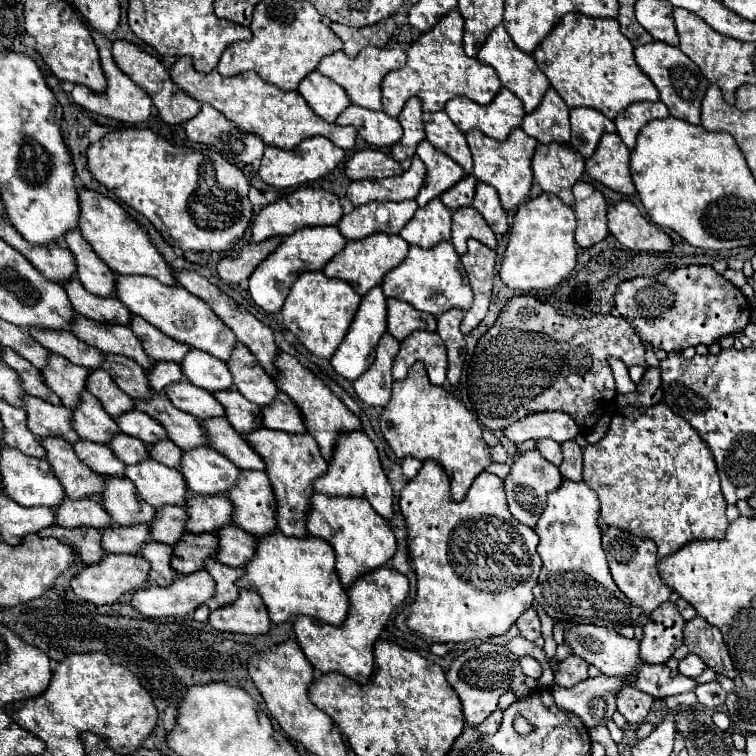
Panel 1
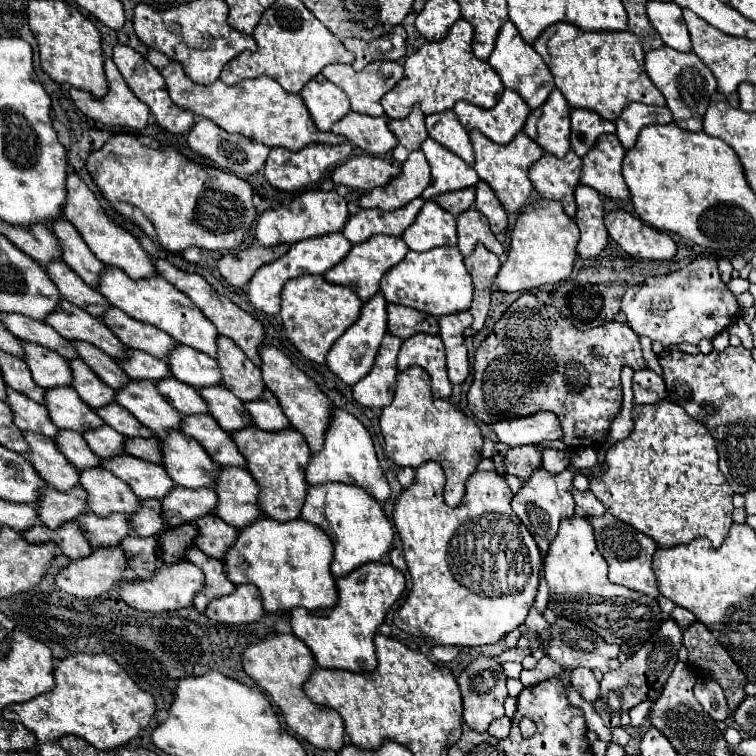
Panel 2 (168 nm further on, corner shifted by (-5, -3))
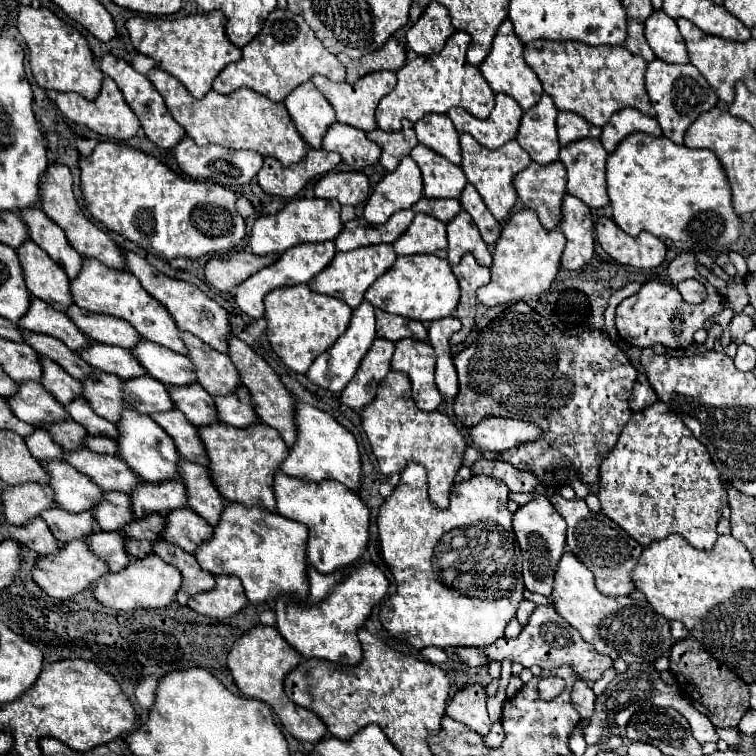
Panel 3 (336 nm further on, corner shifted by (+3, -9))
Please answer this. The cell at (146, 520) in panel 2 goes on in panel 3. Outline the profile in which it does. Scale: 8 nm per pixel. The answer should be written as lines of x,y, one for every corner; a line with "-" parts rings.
117,491
105,493
105,499
93,509
93,517
103,531
121,531
123,525
133,521
129,495
121,495

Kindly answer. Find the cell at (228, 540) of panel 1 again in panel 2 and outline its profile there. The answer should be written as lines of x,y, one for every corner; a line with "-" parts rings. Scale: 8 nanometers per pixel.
217,515
201,517
201,521
197,521
197,527
199,527
199,537
195,545
209,557
217,557
219,561
223,561
229,547
233,547
233,543
237,541
239,531
233,525
221,521

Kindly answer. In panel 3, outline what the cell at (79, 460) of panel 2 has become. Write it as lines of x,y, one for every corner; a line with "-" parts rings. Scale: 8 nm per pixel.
35,429
33,435
25,437
25,443
27,443
31,455
39,461
43,461
43,459
61,459
63,449
43,429

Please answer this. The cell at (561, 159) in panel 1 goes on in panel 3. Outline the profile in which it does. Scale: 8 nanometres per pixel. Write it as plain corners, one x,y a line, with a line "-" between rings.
561,161
549,165
531,163
513,179
513,187
519,199
527,209
533,209
539,215
539,221
547,231
557,229
561,221
565,185
567,171

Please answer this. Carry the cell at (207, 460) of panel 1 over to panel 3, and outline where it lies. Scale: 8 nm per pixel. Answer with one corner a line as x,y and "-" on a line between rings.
123,409
121,411
121,419
115,423
117,427
117,453
119,459
127,463
127,467
141,477
143,481
151,481
151,483
159,483
159,481
167,481
167,479
175,479
177,477
177,449
173,439
169,439
169,435
165,435
165,431
161,431
161,427
157,427
157,423
153,423
153,419
149,415
141,415
133,409

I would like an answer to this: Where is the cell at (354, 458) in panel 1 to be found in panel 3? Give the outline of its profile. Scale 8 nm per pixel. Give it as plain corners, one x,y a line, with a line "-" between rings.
297,401
295,423
297,423
297,443
289,449
289,455
279,465
279,469
287,475
303,477
309,481
335,479
345,487
357,491
361,481
361,459
355,437
343,425
339,425
329,413
303,401

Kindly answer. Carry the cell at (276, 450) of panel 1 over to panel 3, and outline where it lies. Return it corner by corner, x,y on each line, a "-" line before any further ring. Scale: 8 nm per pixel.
217,423
215,427
199,427
197,433
203,439
209,457
209,477
217,491
227,501
237,501
247,507
265,507
269,511
275,511
273,473
279,469
281,461
289,453
281,435
265,423
253,423
243,429

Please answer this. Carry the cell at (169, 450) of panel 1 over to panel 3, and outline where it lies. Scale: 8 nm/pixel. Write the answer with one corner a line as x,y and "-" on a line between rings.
87,435
83,439
83,445
95,453
107,453
107,455
117,455
117,443
109,437
91,437

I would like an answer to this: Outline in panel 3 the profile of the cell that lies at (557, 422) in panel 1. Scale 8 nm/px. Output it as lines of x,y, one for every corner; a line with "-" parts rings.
487,417
469,429
473,443
481,451
505,451
519,447
521,443
535,441
541,437
541,429
533,423

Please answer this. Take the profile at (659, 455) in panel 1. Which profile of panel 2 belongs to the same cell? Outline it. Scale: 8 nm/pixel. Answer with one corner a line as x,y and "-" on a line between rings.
659,401
655,405
635,405
631,415
635,423
633,431
627,439
611,445
605,457
607,471
593,477
589,489
605,505
607,513
649,535
661,549
677,547
699,537
707,537
715,547
719,547
733,525
733,491
719,471
719,457
713,437
705,425
691,419
685,409
669,401

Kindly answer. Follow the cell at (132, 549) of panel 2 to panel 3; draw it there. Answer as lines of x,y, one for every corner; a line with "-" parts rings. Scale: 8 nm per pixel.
97,531
97,535
93,535
93,539
85,539
85,543
99,559
105,559
113,573
123,571
131,559
123,545
123,533
119,531

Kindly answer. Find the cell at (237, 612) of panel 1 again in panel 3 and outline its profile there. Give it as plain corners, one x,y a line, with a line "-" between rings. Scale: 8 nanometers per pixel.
215,575
215,587
211,591
193,595
193,599
189,599
187,605
201,615
225,619
241,611
247,605
247,599
237,577

